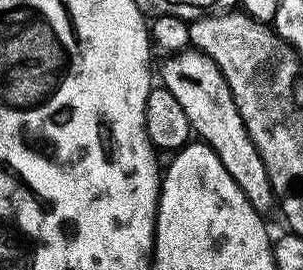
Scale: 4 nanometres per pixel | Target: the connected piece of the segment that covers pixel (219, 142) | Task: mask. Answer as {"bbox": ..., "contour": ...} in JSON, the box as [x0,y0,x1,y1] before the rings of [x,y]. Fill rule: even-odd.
{"bbox":[157,47,277,215],"contour":[[[187,47],[182,51],[172,52],[164,57],[167,58],[164,59],[163,66],[160,69],[158,66],[157,69],[158,80],[159,77],[163,80],[160,81],[162,88],[173,91],[177,103],[181,103],[181,108],[184,109],[185,115],[189,115],[189,123],[194,136],[202,144],[208,145],[217,155],[217,159],[221,159],[225,171],[229,171],[229,175],[233,175],[233,183],[237,183],[237,187],[241,187],[241,191],[245,191],[245,199],[249,199],[249,203],[253,203],[255,210],[264,215],[270,214],[270,209],[274,210],[277,202],[273,187],[269,183],[269,175],[265,171],[265,163],[261,159],[253,139],[247,133],[245,123],[237,111],[237,103],[221,75],[221,71],[217,67],[217,63],[213,63],[213,59],[209,59],[194,47]]]}

